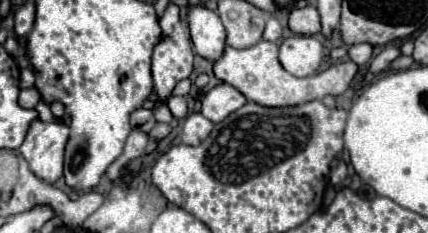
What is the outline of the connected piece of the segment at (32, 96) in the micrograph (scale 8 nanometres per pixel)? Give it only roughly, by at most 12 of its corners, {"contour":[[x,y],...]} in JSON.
{"contour":[[36,87],[22,89],[20,107],[36,107],[42,99]]}

